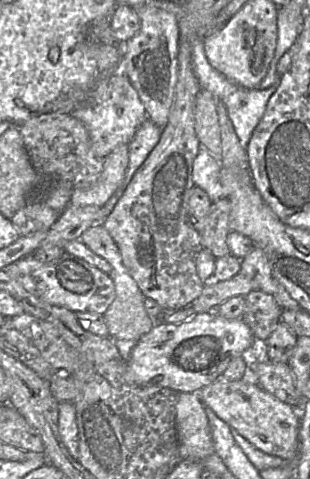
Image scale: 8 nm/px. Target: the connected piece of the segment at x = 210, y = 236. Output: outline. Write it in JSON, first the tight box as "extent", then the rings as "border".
{"extent":[201,198,231,259],"border":[[[227,198],[214,201],[206,221],[206,226],[201,233],[202,244],[208,249],[215,259],[230,254],[227,245],[229,228],[229,215],[231,203]]]}

